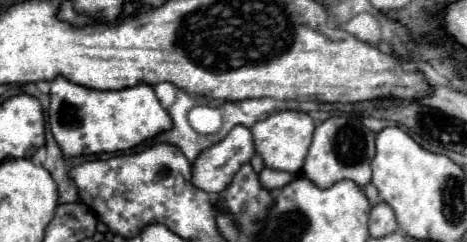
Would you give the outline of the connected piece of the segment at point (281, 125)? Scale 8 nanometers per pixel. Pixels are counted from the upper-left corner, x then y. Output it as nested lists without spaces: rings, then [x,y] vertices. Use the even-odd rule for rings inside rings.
[[[281,110],[269,114],[265,120],[257,122],[251,132],[255,138],[255,150],[263,156],[263,162],[267,168],[285,170],[291,174],[299,174],[307,156],[307,150],[311,146],[311,136],[315,130],[315,120],[305,112],[293,112],[293,110]]]

